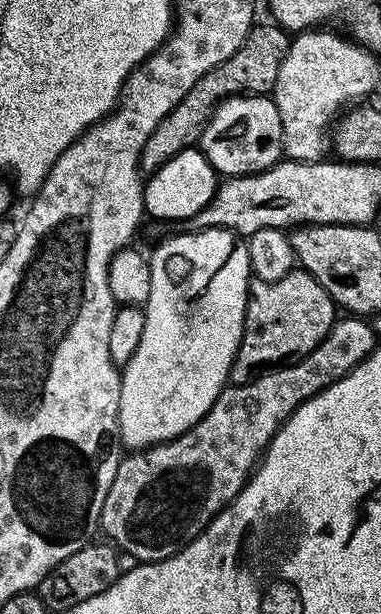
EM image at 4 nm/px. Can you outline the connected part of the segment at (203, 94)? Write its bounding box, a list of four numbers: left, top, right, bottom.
[140,24,292,174]

